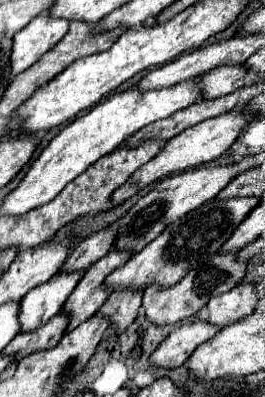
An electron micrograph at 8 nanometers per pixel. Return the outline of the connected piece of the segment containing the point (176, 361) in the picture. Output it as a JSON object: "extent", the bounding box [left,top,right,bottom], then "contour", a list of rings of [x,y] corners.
{"extent":[151,320,221,368],"contour":[[[197,320],[191,324],[185,324],[177,330],[173,330],[163,344],[153,352],[151,362],[157,366],[165,366],[165,368],[175,368],[181,366],[189,360],[189,356],[195,352],[195,348],[203,342],[207,342],[209,338],[213,338],[221,328],[205,322],[205,320]]]}

